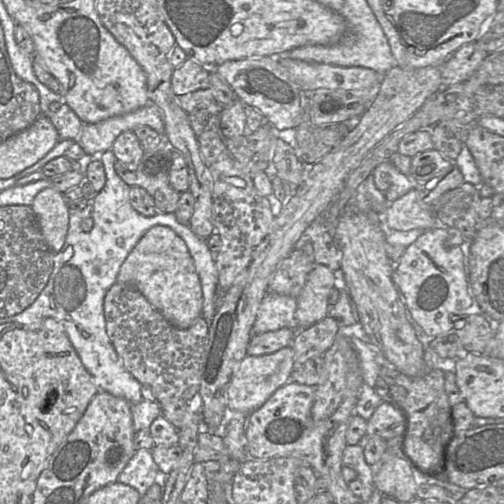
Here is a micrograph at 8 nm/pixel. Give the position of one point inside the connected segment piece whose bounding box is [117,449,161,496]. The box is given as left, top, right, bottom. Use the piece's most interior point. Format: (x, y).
(141, 471)

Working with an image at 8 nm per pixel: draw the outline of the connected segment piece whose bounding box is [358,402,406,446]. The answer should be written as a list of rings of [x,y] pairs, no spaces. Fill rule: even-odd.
[[[383,402],[367,420],[367,434],[358,444],[365,446],[369,436],[389,440],[401,437],[405,432],[405,414],[393,402]]]

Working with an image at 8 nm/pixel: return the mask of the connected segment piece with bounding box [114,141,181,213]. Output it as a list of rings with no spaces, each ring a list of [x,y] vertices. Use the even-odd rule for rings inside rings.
[[[165,141],[152,152],[144,152],[135,171],[127,170],[118,160],[114,164],[116,173],[127,185],[143,188],[152,196],[159,213],[174,213],[181,195],[169,182],[174,151]]]

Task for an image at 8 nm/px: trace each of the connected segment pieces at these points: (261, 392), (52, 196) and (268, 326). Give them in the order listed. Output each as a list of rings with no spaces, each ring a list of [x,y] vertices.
[[[292,346],[260,356],[246,355],[235,368],[227,389],[227,406],[232,410],[250,414],[259,409],[270,396],[290,381],[295,363],[295,350]]]
[[[53,187],[41,190],[31,208],[47,245],[54,253],[59,252],[65,244],[69,226],[68,205],[63,200],[62,192]]]
[[[267,292],[258,308],[253,333],[261,334],[284,327],[295,329],[296,309],[297,298]]]

